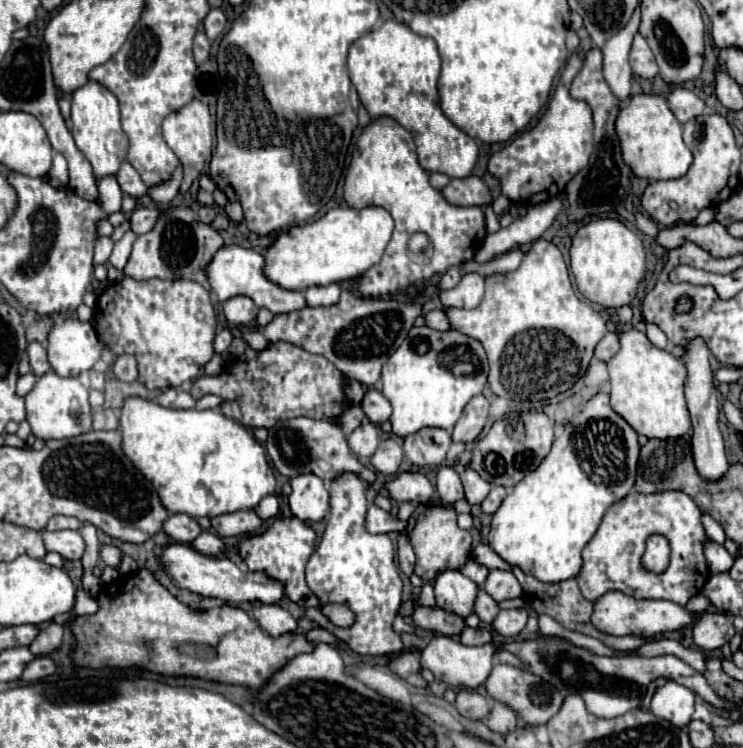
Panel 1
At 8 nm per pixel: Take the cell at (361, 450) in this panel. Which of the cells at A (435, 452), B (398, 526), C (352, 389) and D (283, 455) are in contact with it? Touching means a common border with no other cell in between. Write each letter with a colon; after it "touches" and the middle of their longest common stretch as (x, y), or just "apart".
A: apart
B: apart
C: apart
D: touches (353, 453)

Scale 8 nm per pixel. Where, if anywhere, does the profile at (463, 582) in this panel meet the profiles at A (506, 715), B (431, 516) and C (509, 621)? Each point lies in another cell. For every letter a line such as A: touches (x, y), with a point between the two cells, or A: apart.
A: apart
B: touches (443, 571)
C: apart

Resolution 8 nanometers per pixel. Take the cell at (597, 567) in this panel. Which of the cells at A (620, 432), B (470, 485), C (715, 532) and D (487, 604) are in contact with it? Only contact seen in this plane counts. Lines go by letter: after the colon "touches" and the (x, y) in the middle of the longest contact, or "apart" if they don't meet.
A: touches (596, 531)
B: apart
C: touches (702, 525)
D: apart

